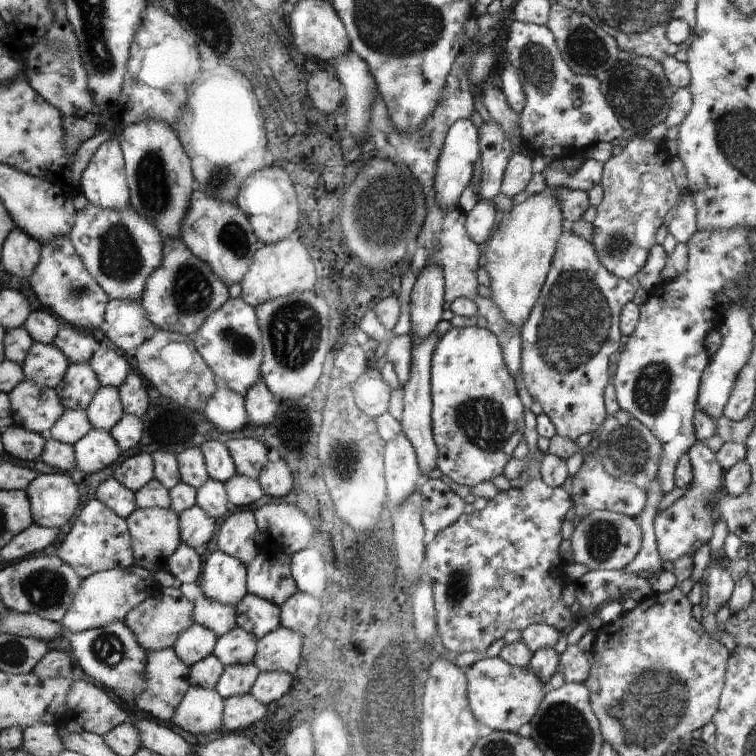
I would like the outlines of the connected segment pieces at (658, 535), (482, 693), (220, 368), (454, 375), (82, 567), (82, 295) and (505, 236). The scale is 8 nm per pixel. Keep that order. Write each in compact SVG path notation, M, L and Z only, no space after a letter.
M705 442L694 443L694 446L687 451L687 455L692 464L693 474L690 488L674 504L658 513L653 522L657 550L662 562L668 562L668 560L674 562L682 556L693 556L698 548L710 542L714 524L719 518L719 514L712 505L714 496L724 492L724 470L718 464L717 456Z
M483 656L466 669L466 676L469 677L470 705L487 731L518 732L520 726L530 722L540 710L540 700L545 700L541 677L532 668L510 666L499 656Z
M242 297L229 298L218 311L209 316L201 330L193 336L194 346L208 365L216 374L219 384L228 386L240 396L246 396L254 386L254 382L260 378L260 364L262 364L262 342L260 331L256 322L257 311L248 306Z
M453 327L450 331L446 332L437 344L436 351L433 354L432 360L432 399L433 399L433 436L437 443L437 448L440 452L438 469L443 472L444 479L462 484L462 486L476 486L484 480L492 480L494 476L503 474L504 466L508 464L512 458L514 448L522 442L525 438L524 432L524 406L516 394L516 388L512 386L512 376L510 376L509 366L504 358L504 349L498 337L490 329L477 327Z
M98 499L89 500L76 517L70 531L61 536L56 554L67 565L72 565L82 580L100 571L128 568L137 564L128 522L109 505Z
M56 238L52 244L41 244L41 262L30 275L29 281L36 298L45 309L62 318L70 326L82 329L88 334L91 334L92 330L101 330L105 311L109 306L109 295L90 276L69 238Z
M555 187L546 188L513 205L508 212L508 220L495 226L490 238L483 245L486 256L485 270L490 278L491 300L500 308L504 320L514 328L524 327L536 306L540 290L545 286L553 256L557 252L557 243L566 225L562 215L561 201Z

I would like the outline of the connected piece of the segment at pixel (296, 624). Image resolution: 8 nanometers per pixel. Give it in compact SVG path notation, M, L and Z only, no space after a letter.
M297 591L296 595L281 606L281 626L308 637L318 624L320 609L321 602L318 597Z

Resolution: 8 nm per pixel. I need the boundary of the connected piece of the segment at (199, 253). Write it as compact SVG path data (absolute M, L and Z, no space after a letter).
M197 188L193 194L193 202L189 214L182 227L181 241L194 253L194 256L206 261L210 268L221 277L227 286L240 284L248 274L260 241L253 231L252 222L245 212L231 202L222 202Z

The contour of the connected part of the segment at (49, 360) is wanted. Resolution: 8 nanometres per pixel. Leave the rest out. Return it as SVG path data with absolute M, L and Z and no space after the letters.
M34 341L34 352L24 364L28 380L56 389L65 380L69 357L54 344Z

